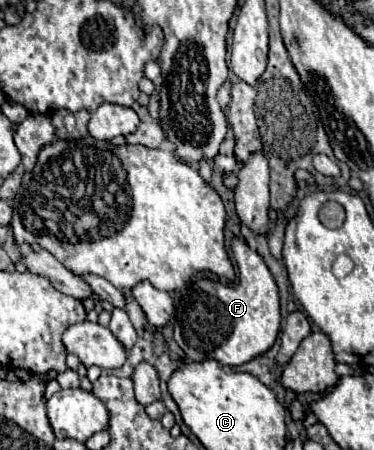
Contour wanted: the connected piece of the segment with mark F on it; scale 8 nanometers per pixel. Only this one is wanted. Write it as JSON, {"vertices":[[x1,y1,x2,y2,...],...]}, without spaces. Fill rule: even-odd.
{"vertices":[[233,239,233,255,239,267,235,283,221,285,199,279,187,287,177,307,175,341,189,361,201,363,203,359,215,359,221,365,239,367,269,351,280,332,279,293,265,261,251,251,243,239]]}

